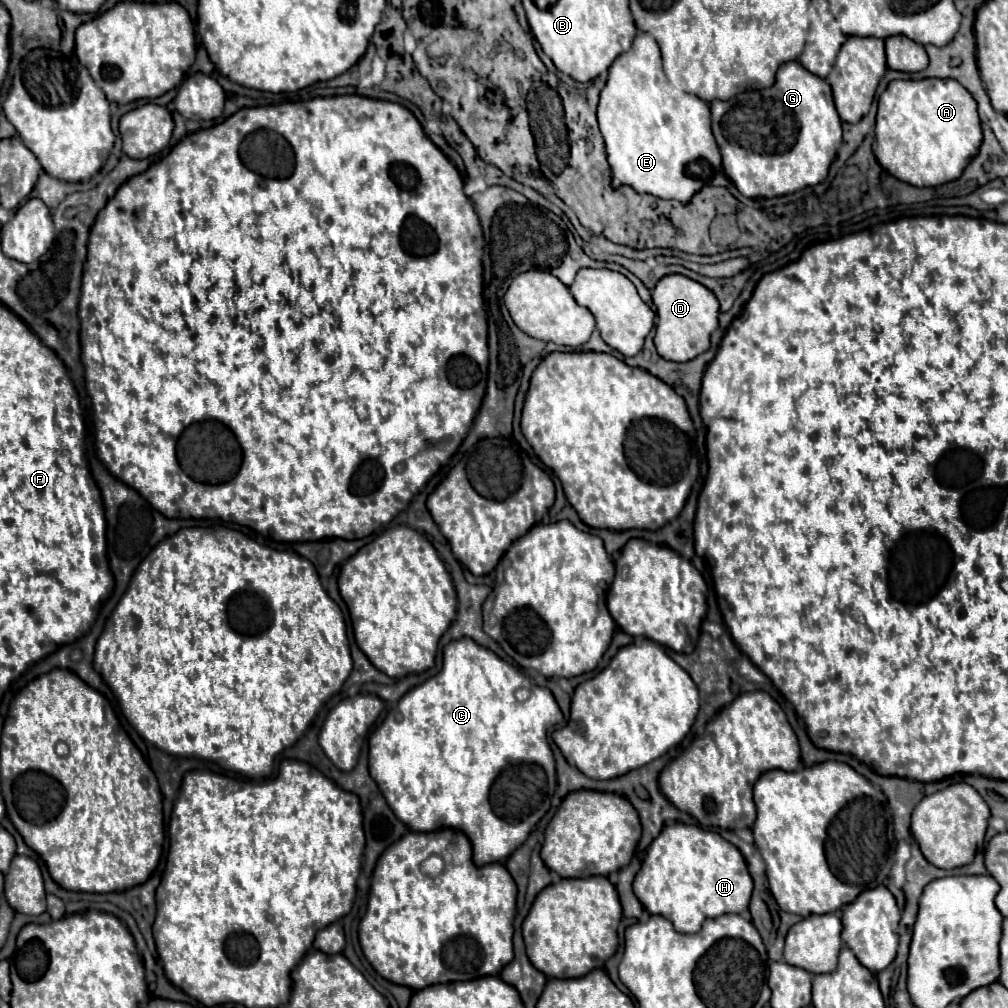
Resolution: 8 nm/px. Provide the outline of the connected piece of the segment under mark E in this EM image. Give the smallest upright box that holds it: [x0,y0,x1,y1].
[598,32,722,204]

